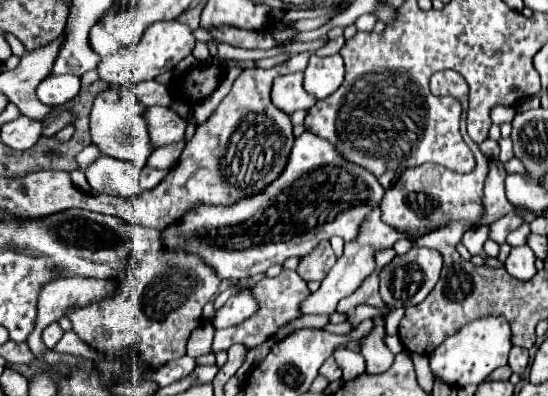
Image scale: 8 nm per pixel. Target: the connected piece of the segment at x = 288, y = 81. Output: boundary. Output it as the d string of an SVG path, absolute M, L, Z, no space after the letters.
M290 73L274 81L272 103L286 115L292 115L294 111L310 109L316 103L316 99L314 95L308 95L302 87L302 73Z

